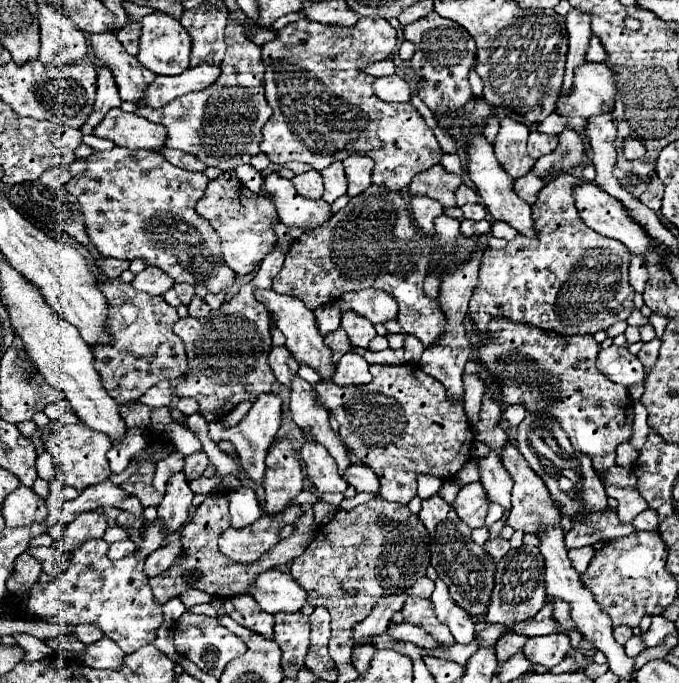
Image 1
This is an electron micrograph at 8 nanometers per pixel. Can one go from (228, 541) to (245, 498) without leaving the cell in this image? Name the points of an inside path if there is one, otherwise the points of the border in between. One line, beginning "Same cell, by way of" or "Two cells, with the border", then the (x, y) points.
Two cells, with the border (231, 526), (233, 528), (247, 528), (248, 525), (251, 525), (252, 523), (254, 523), (254, 521), (259, 520), (259, 518), (264, 513)

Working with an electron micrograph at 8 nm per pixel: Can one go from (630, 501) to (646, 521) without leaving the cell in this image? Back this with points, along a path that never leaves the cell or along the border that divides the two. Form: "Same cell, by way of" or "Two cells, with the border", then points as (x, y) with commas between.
Two cells, with the border (632, 522), (632, 519), (634, 519), (636, 515), (639, 515), (642, 511), (645, 511), (648, 508)

